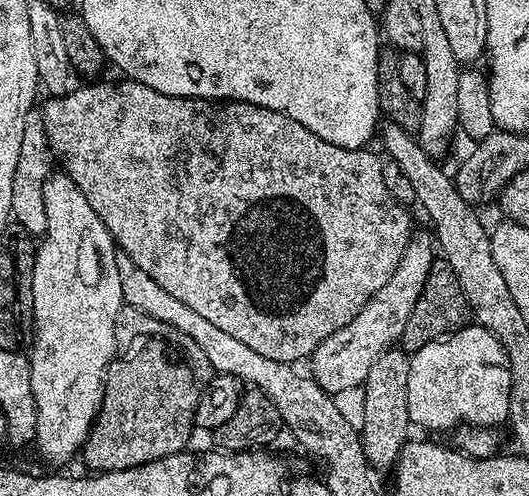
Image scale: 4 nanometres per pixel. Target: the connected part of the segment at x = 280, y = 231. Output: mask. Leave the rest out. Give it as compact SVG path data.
M132 80L120 81L105 82L102 86L93 86L97 84L81 84L85 86L79 87L78 90L75 90L75 88L70 89L68 93L62 94L60 97L50 97L48 99L49 103L46 106L42 105L40 107L41 119L45 122L45 131L49 137L49 149L53 151L60 161L61 158L65 161L64 171L71 180L75 180L79 192L83 192L83 196L87 196L87 204L91 204L91 208L95 208L99 220L103 220L103 224L111 232L113 241L139 268L145 270L171 296L175 296L177 300L185 302L189 308L203 316L204 319L211 320L220 331L224 331L230 336L235 336L235 339L239 340L240 343L247 344L252 351L259 352L260 355L267 356L270 360L297 364L300 358L308 359L314 354L319 348L319 344L323 344L323 340L327 340L327 336L331 336L335 332L339 332L339 328L351 324L351 320L355 320L355 316L359 316L359 312L365 307L367 300L371 300L371 296L375 296L375 292L379 292L379 288L383 288L383 284L387 284L387 280L391 280L391 272L395 272L395 268L399 268L399 260L403 260L403 252L407 248L410 238L415 233L415 227L413 227L412 220L409 219L410 211L398 204L391 196L391 192L387 192L387 184L383 184L381 179L382 159L377 159L372 154L372 149L348 150L347 148L339 148L335 144L327 144L327 140L315 136L315 132L311 132L311 128L299 124L299 120L291 120L291 116L287 116L283 110L272 110L266 106L256 106L255 104L234 102L232 100L167 96L163 92L155 92L155 88L147 88L147 84L139 84Z

